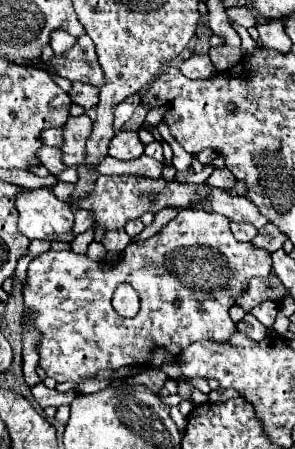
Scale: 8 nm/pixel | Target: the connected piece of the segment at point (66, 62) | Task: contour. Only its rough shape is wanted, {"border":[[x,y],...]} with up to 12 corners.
{"border":[[88,34],[52,68],[72,82],[104,86],[104,72]]}

